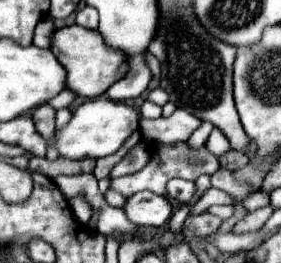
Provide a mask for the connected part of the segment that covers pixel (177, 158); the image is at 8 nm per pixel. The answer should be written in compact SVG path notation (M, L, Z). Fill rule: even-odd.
M186 141L182 143L176 143L176 145L158 145L158 143L152 143L150 147L152 153L156 153L156 161L148 161L148 165L144 169L140 169L138 173L132 173L132 175L124 175L124 177L118 177L118 179L112 179L112 187L116 191L120 191L124 197L130 197L138 191L152 191L152 193L158 193L158 195L166 195L166 183L174 177L180 177L180 179L190 179L190 181L196 181L200 175L212 175L220 169L218 165L218 157L212 155L206 147L200 147L200 149L192 149ZM194 159L202 159L204 165L194 165L192 161Z

